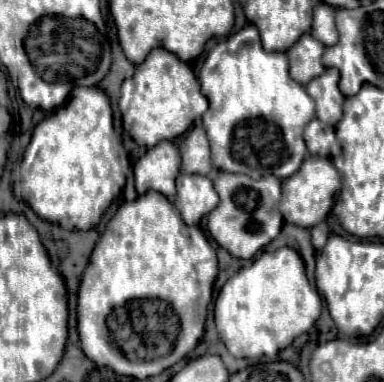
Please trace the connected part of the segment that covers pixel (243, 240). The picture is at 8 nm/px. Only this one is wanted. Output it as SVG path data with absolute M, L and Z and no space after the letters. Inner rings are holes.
M218 172L218 178L214 180L214 188L220 196L220 204L208 214L208 232L210 236L232 256L236 258L254 258L256 252L260 252L266 244L270 244L282 230L282 216L278 210L280 202L280 180L276 176L262 176L260 180L252 180L244 174L232 174L232 172Z

